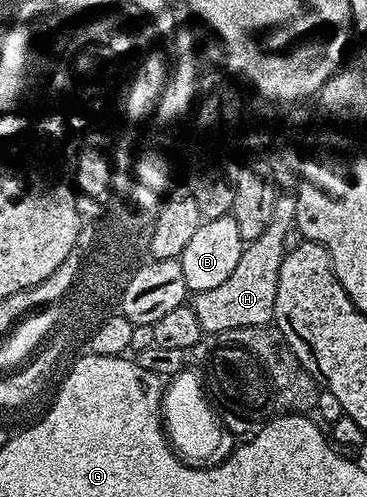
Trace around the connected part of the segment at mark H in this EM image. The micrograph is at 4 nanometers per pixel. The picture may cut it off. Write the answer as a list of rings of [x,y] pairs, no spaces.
[[[291,193],[276,194],[271,224],[263,230],[261,237],[250,240],[237,261],[237,269],[217,289],[194,292],[189,306],[201,321],[201,329],[208,335],[221,337],[229,329],[242,327],[266,327],[274,320],[277,301],[277,273],[281,273],[281,261],[287,254],[285,233],[295,226],[297,201]]]

